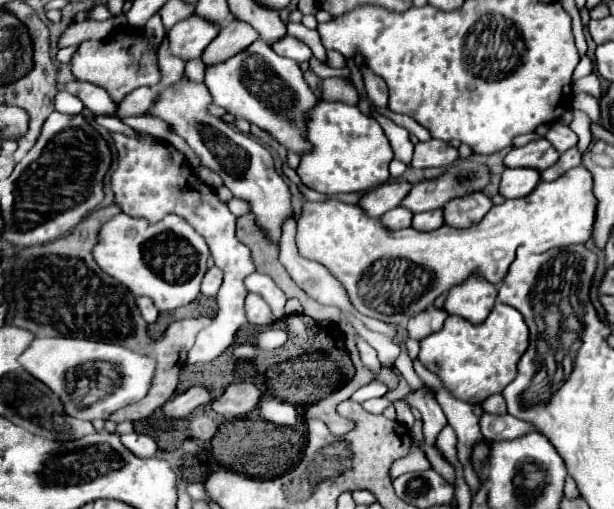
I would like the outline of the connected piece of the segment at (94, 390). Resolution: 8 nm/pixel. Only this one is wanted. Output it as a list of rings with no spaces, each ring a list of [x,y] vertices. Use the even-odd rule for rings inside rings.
[[[68,336],[35,338],[29,344],[29,348],[21,354],[19,364],[37,380],[47,384],[61,398],[65,412],[69,416],[81,420],[93,420],[93,418],[105,420],[111,412],[141,400],[151,386],[155,370],[153,358],[135,354],[129,348]],[[121,364],[123,364],[123,376],[119,376]],[[71,372],[83,372],[83,376],[77,376],[77,380],[71,378],[69,382]],[[115,378],[117,384],[113,384]]]

